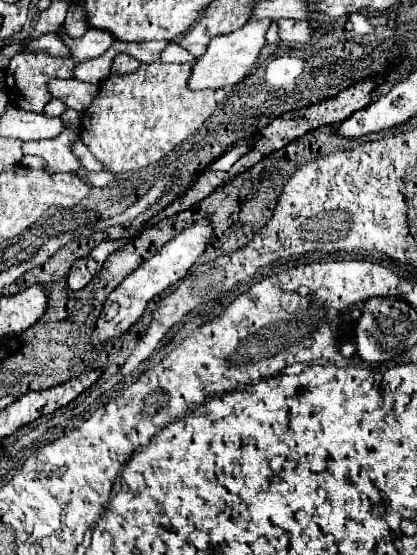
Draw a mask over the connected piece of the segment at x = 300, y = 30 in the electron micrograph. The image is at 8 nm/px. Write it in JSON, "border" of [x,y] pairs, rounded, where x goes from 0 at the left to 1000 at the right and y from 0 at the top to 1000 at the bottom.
{"border":[[[667,38],[667,67],[686,77],[739,77],[748,70],[748,45],[739,38]]]}

